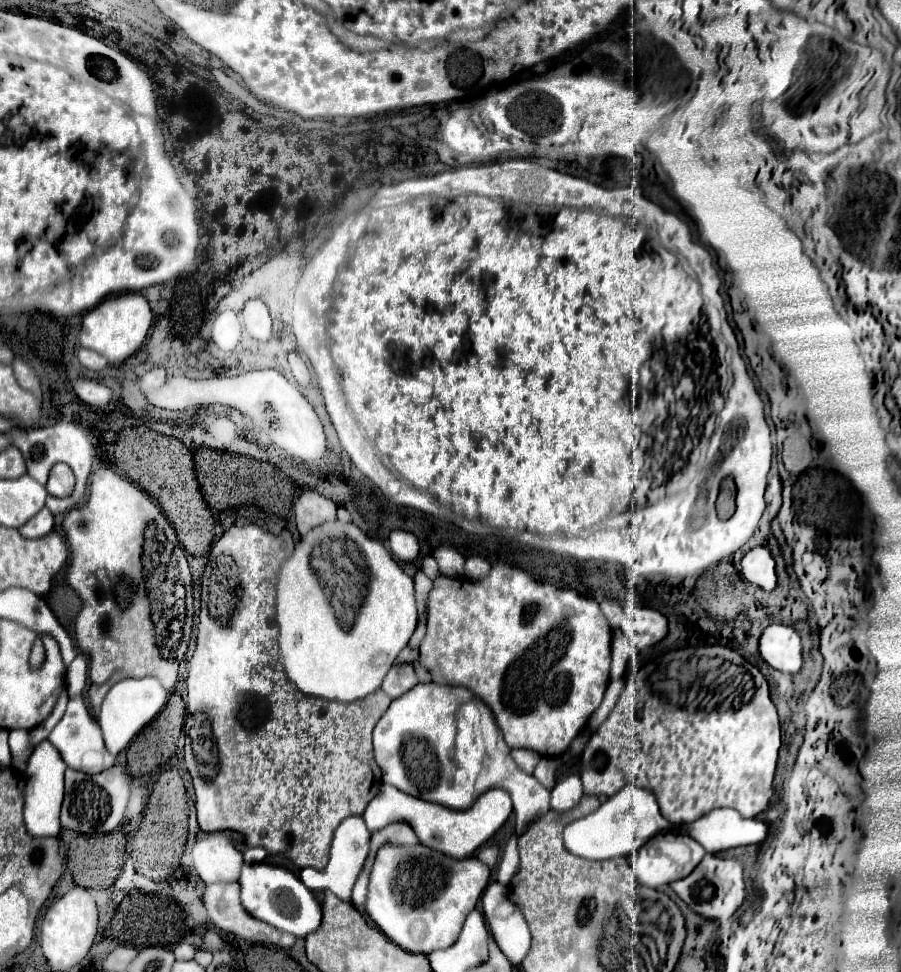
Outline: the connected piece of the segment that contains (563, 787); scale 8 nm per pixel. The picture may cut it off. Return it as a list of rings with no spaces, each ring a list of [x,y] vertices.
[[[565,776],[557,782],[557,786],[551,792],[551,810],[567,812],[579,804],[579,798],[583,798],[583,786],[579,782],[579,776]]]

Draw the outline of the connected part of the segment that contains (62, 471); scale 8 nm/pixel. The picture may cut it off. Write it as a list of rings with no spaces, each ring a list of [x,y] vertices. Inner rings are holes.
[[[55,466],[55,470],[51,470],[49,474],[49,482],[47,482],[47,492],[51,496],[57,496],[57,498],[65,498],[65,496],[71,496],[75,488],[75,476],[71,474],[71,468],[69,466]]]

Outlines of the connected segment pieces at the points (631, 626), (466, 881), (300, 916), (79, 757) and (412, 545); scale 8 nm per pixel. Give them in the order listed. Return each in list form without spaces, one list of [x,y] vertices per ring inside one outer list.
[[[625,606],[623,622],[625,636],[637,652],[655,646],[669,632],[667,618],[661,612],[645,606]]]
[[[387,844],[377,852],[377,860],[371,872],[369,894],[367,894],[367,914],[381,928],[381,932],[387,938],[391,938],[395,944],[399,944],[403,950],[427,956],[433,950],[447,948],[457,940],[465,918],[475,908],[481,892],[489,884],[489,876],[491,876],[489,866],[477,858],[453,860],[421,844],[413,848]]]
[[[265,862],[243,864],[239,884],[241,884],[241,902],[253,918],[263,920],[275,926],[277,930],[289,932],[297,938],[305,938],[307,934],[319,930],[323,918],[321,902],[309,888],[305,888],[305,884],[291,870],[281,866],[271,866]]]
[[[81,696],[69,698],[65,716],[59,720],[59,724],[49,734],[49,742],[59,750],[59,754],[65,760],[65,764],[69,768],[73,768],[73,770],[79,770],[79,772],[85,772],[85,774],[99,774],[101,770],[107,770],[107,768],[115,766],[115,758],[107,752],[107,748],[103,744],[99,724],[89,714],[89,710],[87,710],[87,706],[85,706]]]
[[[391,530],[389,548],[393,552],[393,558],[401,562],[413,562],[419,556],[417,536],[405,530]]]

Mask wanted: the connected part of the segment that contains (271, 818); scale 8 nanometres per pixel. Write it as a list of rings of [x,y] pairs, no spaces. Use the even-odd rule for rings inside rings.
[[[231,526],[219,540],[213,542],[209,558],[207,558],[207,566],[205,566],[205,574],[201,578],[203,586],[211,586],[211,594],[215,594],[215,602],[211,602],[211,614],[199,614],[199,636],[197,636],[197,648],[193,652],[193,658],[189,662],[189,676],[187,676],[187,712],[193,716],[197,712],[205,712],[211,720],[211,728],[213,728],[213,736],[217,742],[217,748],[223,752],[219,752],[219,774],[215,776],[213,782],[203,782],[203,780],[193,780],[195,784],[195,796],[197,796],[197,820],[203,832],[221,832],[221,830],[235,830],[241,832],[245,838],[247,846],[261,846],[265,848],[271,856],[281,854],[285,858],[289,858],[293,864],[297,864],[297,868],[317,868],[323,870],[323,866],[327,866],[327,854],[329,854],[329,846],[331,846],[331,838],[335,828],[347,818],[347,816],[361,816],[365,806],[369,804],[369,800],[379,792],[379,784],[381,782],[381,772],[373,760],[373,746],[371,742],[367,742],[367,738],[359,738],[359,734],[355,734],[355,710],[363,710],[363,700],[355,700],[355,702],[337,702],[337,700],[319,700],[319,698],[307,698],[305,694],[301,694],[297,690],[297,686],[287,678],[281,662],[279,662],[279,626],[275,620],[275,584],[277,584],[277,576],[279,576],[279,568],[281,564],[287,560],[287,530],[283,530],[279,536],[273,536],[265,530],[261,530],[259,526]],[[299,704],[309,704],[319,708],[319,716],[315,716],[313,720],[305,720],[299,722]],[[243,710],[249,710],[249,718],[245,718],[245,722],[249,722],[249,732],[245,732],[239,726],[239,716]],[[259,716],[263,716],[263,724],[257,726]],[[247,736],[251,738],[253,746],[259,746],[265,752],[265,758],[253,754],[249,760],[245,760],[245,750],[241,750],[241,742],[247,740]]]

